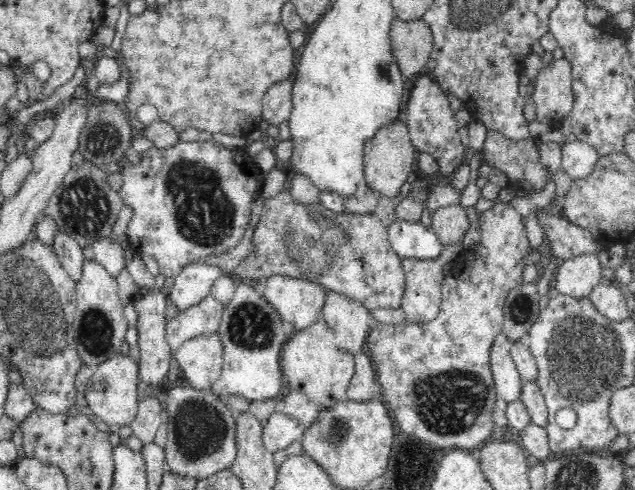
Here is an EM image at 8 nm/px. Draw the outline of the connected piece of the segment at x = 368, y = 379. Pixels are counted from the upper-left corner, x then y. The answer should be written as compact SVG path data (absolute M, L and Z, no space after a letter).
M364 352L354 353L354 374L350 377L346 396L348 399L365 400L378 392L375 372L369 355Z

